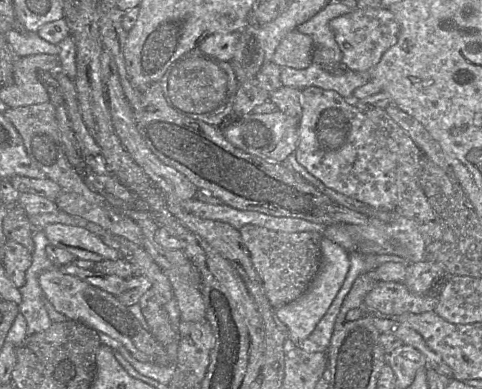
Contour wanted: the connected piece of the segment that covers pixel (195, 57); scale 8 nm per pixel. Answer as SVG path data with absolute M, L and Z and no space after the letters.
M198 46L173 63L160 82L167 102L181 115L220 127L233 114L239 82L230 62L208 56Z

